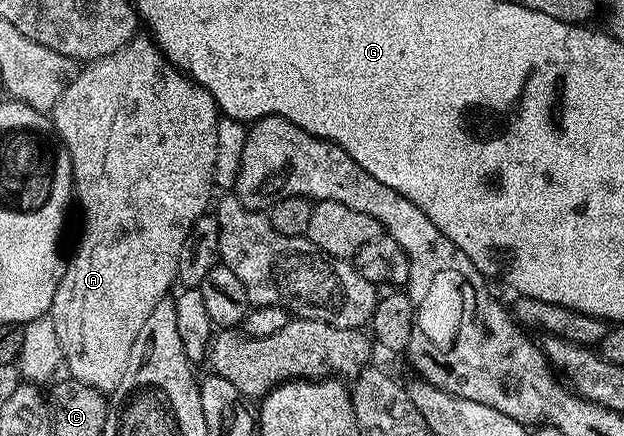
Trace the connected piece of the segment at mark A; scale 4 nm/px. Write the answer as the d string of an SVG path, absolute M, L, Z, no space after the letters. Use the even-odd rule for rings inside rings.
M137 36L124 45L121 50L96 62L89 62L77 73L70 88L62 92L58 104L50 111L52 128L62 143L62 148L70 156L72 165L72 184L74 198L80 202L80 218L84 223L80 226L80 239L76 242L76 251L67 259L64 275L58 284L58 292L54 292L50 317L54 324L54 332L58 332L58 344L64 353L63 365L71 377L82 384L101 392L111 392L118 388L122 376L126 372L126 364L130 364L130 348L134 348L134 340L138 340L138 331L150 312L160 302L169 297L168 289L177 281L178 252L182 252L182 244L193 226L209 209L214 193L214 160L218 152L218 132L216 123L218 111L214 96L206 92L197 82L193 82L183 70L177 70L160 52L160 47L148 36Z

